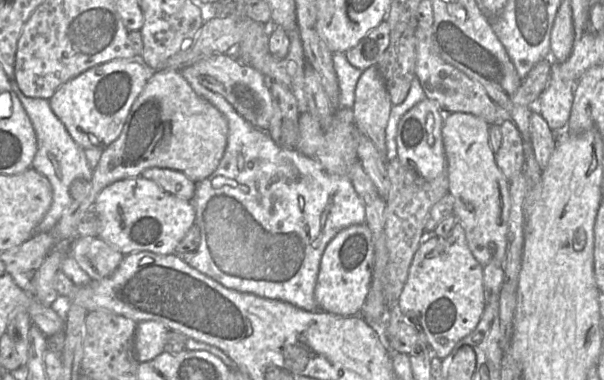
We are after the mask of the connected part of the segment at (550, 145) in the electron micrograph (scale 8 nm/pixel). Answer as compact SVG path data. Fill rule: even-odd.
M532 111L530 116L530 144L539 167L543 170L556 146L556 136L540 113Z

